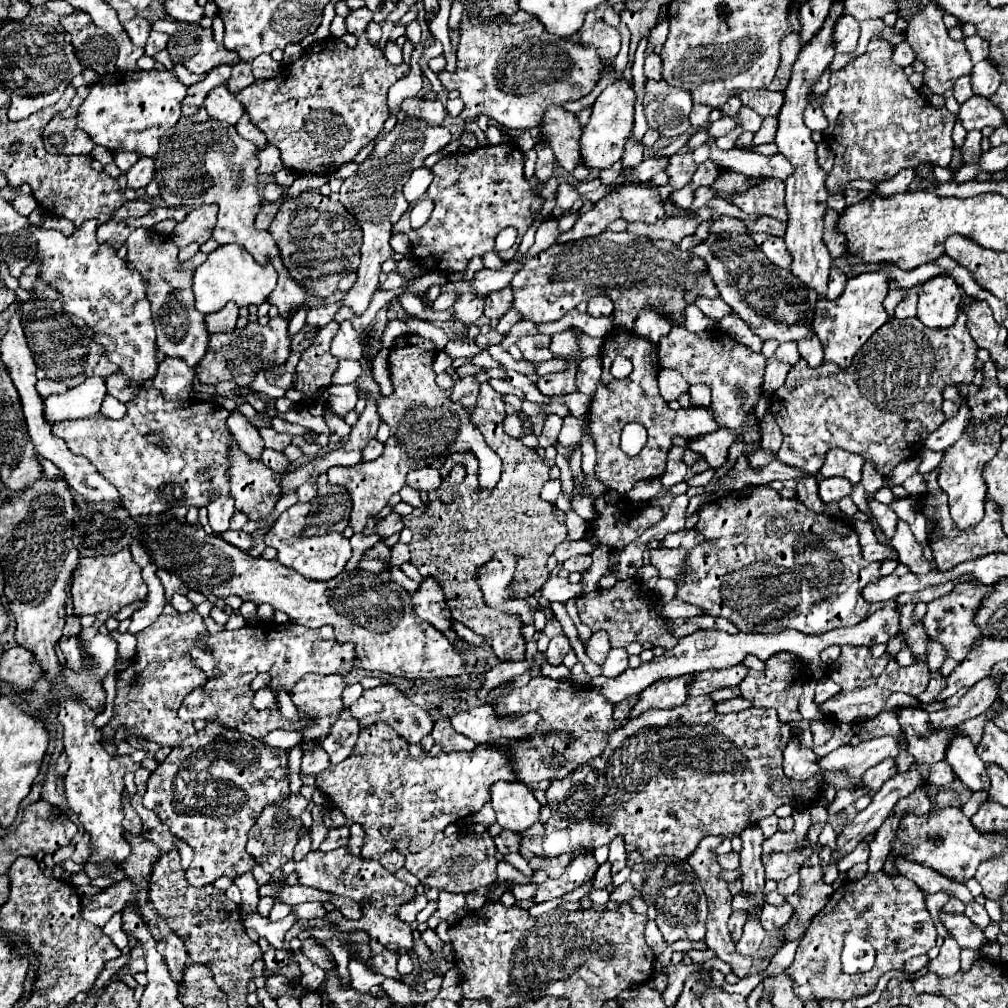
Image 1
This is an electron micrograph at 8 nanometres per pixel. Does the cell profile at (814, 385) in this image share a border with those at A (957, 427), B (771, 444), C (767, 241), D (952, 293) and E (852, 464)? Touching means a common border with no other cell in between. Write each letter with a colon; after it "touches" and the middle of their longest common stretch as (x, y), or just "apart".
A: touches (932, 431)
B: touches (779, 429)
C: apart
D: touches (936, 327)
E: touches (844, 450)

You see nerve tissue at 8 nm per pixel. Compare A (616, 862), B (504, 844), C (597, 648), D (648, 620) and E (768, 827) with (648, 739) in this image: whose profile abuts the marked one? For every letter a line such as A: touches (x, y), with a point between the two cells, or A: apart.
A: touches (621, 837)
B: touches (520, 844)
C: apart
D: apart
E: touches (763, 818)

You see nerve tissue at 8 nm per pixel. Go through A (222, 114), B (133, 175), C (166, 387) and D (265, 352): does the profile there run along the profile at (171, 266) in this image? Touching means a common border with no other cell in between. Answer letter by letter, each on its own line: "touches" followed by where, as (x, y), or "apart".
A: apart
B: apart
C: touches (180, 358)
D: touches (204, 351)

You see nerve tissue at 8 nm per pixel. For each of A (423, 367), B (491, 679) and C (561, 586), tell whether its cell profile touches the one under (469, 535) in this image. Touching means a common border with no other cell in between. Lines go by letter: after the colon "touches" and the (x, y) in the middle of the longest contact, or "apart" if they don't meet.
A: touches (492, 450)
B: touches (513, 660)
C: touches (543, 583)

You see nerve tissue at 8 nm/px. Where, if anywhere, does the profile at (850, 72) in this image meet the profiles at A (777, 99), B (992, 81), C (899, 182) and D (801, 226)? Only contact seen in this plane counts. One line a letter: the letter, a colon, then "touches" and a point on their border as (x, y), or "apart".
A: apart
B: apart
C: touches (895, 174)
D: touches (825, 185)

